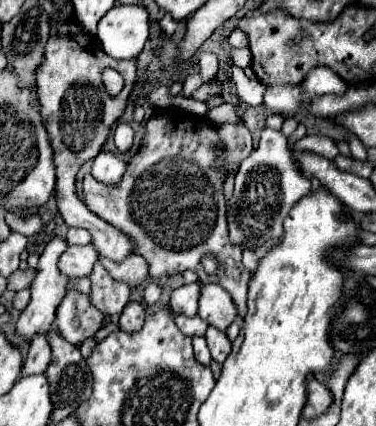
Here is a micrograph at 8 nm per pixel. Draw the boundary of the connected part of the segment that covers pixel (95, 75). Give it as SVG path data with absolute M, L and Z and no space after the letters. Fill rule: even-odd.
M72 17L50 19L50 39L44 47L42 63L34 75L36 75L36 93L38 93L42 119L46 123L50 145L54 149L58 211L62 213L68 227L84 227L92 233L92 245L98 249L102 257L112 261L124 261L128 255L134 253L134 243L128 241L128 235L122 235L122 231L118 231L108 221L92 213L78 199L74 191L74 177L88 159L94 159L100 153L110 133L110 125L116 123L124 113L128 93L132 91L136 79L136 59L130 61L110 59L110 55L102 51L96 37L82 33L78 23L72 21ZM106 67L116 69L126 81L124 89L116 97L110 97L104 89L102 71Z

